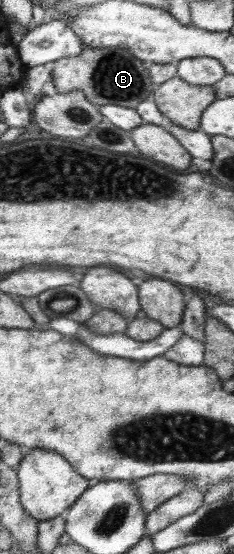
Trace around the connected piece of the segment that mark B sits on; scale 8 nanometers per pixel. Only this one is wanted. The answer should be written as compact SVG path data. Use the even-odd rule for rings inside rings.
M84 43L78 55L62 57L53 62L51 80L58 93L80 90L85 93L88 101L98 106L114 104L136 109L136 105L152 97L154 91L147 64L134 57L127 49L93 48Z

